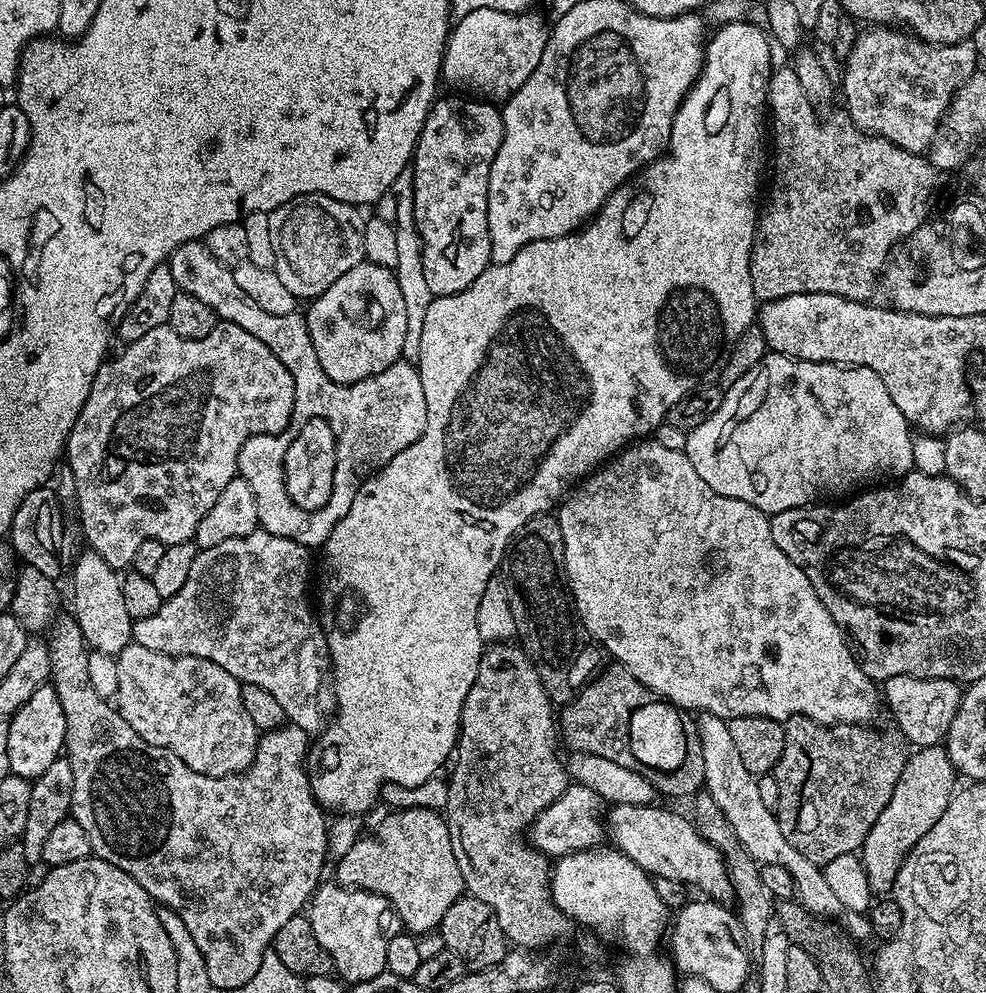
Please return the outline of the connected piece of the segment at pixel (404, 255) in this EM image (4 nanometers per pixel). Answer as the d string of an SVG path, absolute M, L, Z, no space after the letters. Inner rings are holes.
M407 171L402 173L396 180L394 193L390 198L396 205L392 208L390 219L392 225L396 227L396 237L398 238L398 266L394 271L398 278L398 286L402 290L402 299L406 302L406 342L404 343L404 356L409 361L416 362L420 359L422 322L426 322L426 310L430 310L430 302L434 297L429 284L426 283L426 274L422 266L420 232L416 229L416 219L414 218L412 178L413 173Z

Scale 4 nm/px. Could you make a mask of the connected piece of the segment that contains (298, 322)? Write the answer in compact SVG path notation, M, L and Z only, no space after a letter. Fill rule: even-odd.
M207 243L183 244L172 253L170 267L179 291L194 294L206 302L223 323L242 326L242 330L254 334L258 342L266 342L266 346L274 350L278 362L290 370L296 386L296 402L292 420L284 428L286 444L282 442L282 432L277 432L274 444L270 444L268 436L268 450L290 448L290 464L312 464L312 460L318 460L318 448L322 448L322 438L318 438L322 434L320 428L328 426L332 450L342 450L342 462L354 462L350 464L354 466L354 478L358 480L354 486L361 488L365 479L376 475L390 462L390 458L394 458L394 454L402 454L402 450L418 442L426 430L428 411L426 394L422 394L422 382L415 363L401 358L370 378L353 384L339 384L331 380L320 365L307 319L296 312L279 316L262 310L262 306L244 293L238 282L234 282L232 269L222 266L222 262L212 257ZM290 440L296 440L298 448L306 446L308 452L304 454L304 450L292 450Z

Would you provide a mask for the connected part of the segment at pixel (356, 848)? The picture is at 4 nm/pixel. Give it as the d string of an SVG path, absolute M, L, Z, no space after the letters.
M406 808L393 811L376 828L373 836L361 835L344 857L337 859L335 883L358 892L373 892L388 901L391 911L400 915L405 929L412 934L421 934L439 929L442 918L450 906L460 899L465 891L464 875L454 858L454 846L450 846L448 821L439 811L428 808Z

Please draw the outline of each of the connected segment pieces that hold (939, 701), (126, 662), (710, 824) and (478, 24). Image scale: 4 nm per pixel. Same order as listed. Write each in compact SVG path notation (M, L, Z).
M895 675L883 683L882 694L898 720L901 735L915 747L940 744L960 709L963 696L961 685L955 680L922 679L920 676Z
M135 642L121 650L116 662L118 690L114 699L115 707L120 716L130 722L132 729L150 742L150 746L172 752L182 758L190 770L198 770L198 774L207 776L235 776L252 765L252 759L256 757L258 729L254 726L254 718L250 718L246 706L242 704L240 681L226 674L222 666L206 658L171 656L158 650L146 650L146 646Z
M701 790L695 793L695 800L695 823L698 825L700 831L703 832L704 837L719 850L726 862L726 870L730 874L730 882L732 883L734 911L740 917L740 925L744 931L744 937L749 949L753 953L759 954L762 950L762 942L766 935L767 924L774 920L774 900L773 897L768 895L766 886L760 877L761 865L756 863L755 858L742 846L742 842L738 842L738 834L734 834L730 822L726 822L722 810L718 806L718 802L714 802L714 798L710 793L706 790Z
M474 10L471 11L470 14L461 17L456 23L455 26L451 29L449 33L448 44L445 48L445 54L443 58L443 66L441 68L441 75L445 80L445 83L450 83L454 86L470 86L474 88L475 95L479 97L488 99L488 100L504 100L515 93L518 89L521 88L522 85L525 84L527 78L530 74L533 73L534 70L537 69L538 62L541 61L542 54L545 52L545 46L548 44L548 34L549 34L549 27L546 22L544 22L543 18L538 15L534 14L535 12L504 12L498 10Z

